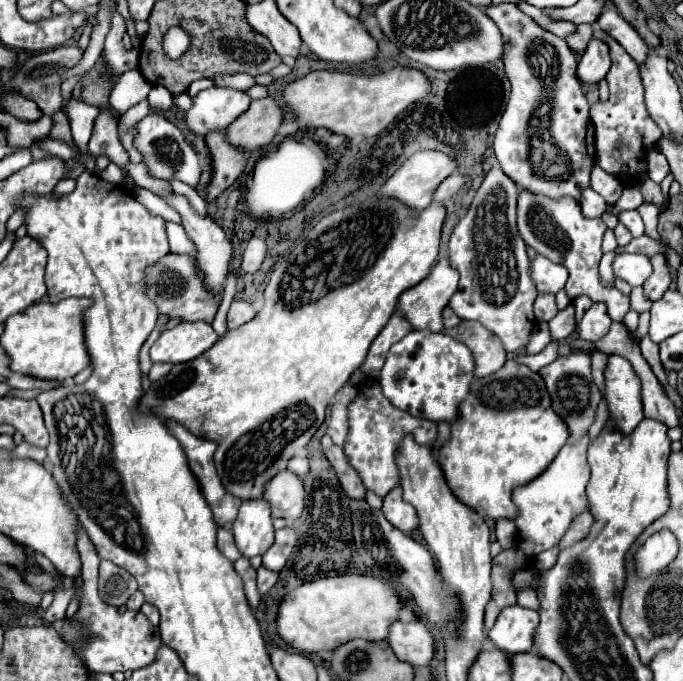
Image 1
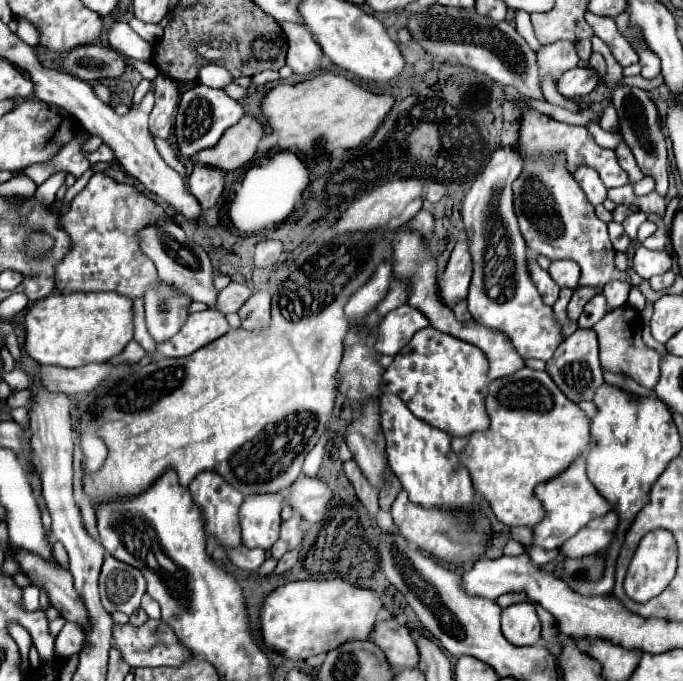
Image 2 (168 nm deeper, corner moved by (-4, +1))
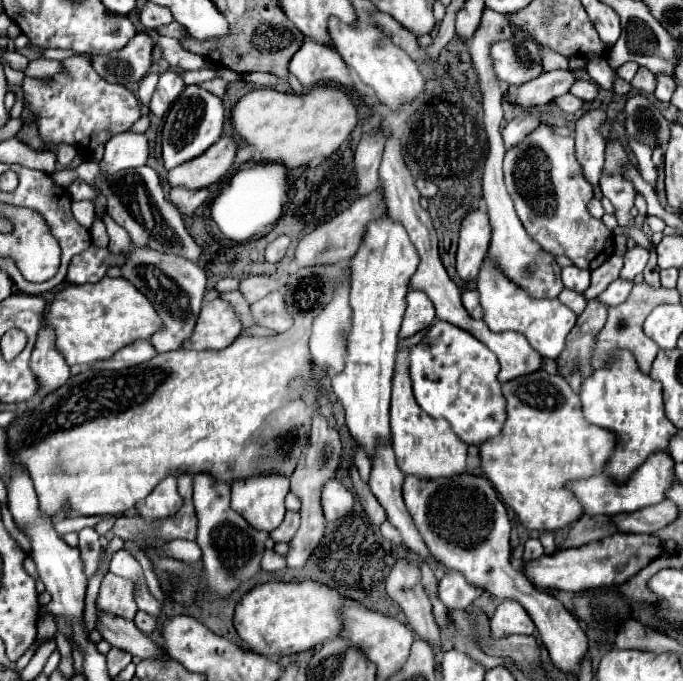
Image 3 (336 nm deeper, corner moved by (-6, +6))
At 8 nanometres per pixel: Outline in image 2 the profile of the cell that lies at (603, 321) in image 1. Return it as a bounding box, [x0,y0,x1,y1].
[604,281,630,309]

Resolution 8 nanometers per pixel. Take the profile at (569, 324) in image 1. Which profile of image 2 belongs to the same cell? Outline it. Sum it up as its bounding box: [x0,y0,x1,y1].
[568,287,602,319]

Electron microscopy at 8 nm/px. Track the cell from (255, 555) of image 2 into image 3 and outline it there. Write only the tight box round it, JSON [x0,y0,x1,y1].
[262,550,286,572]

